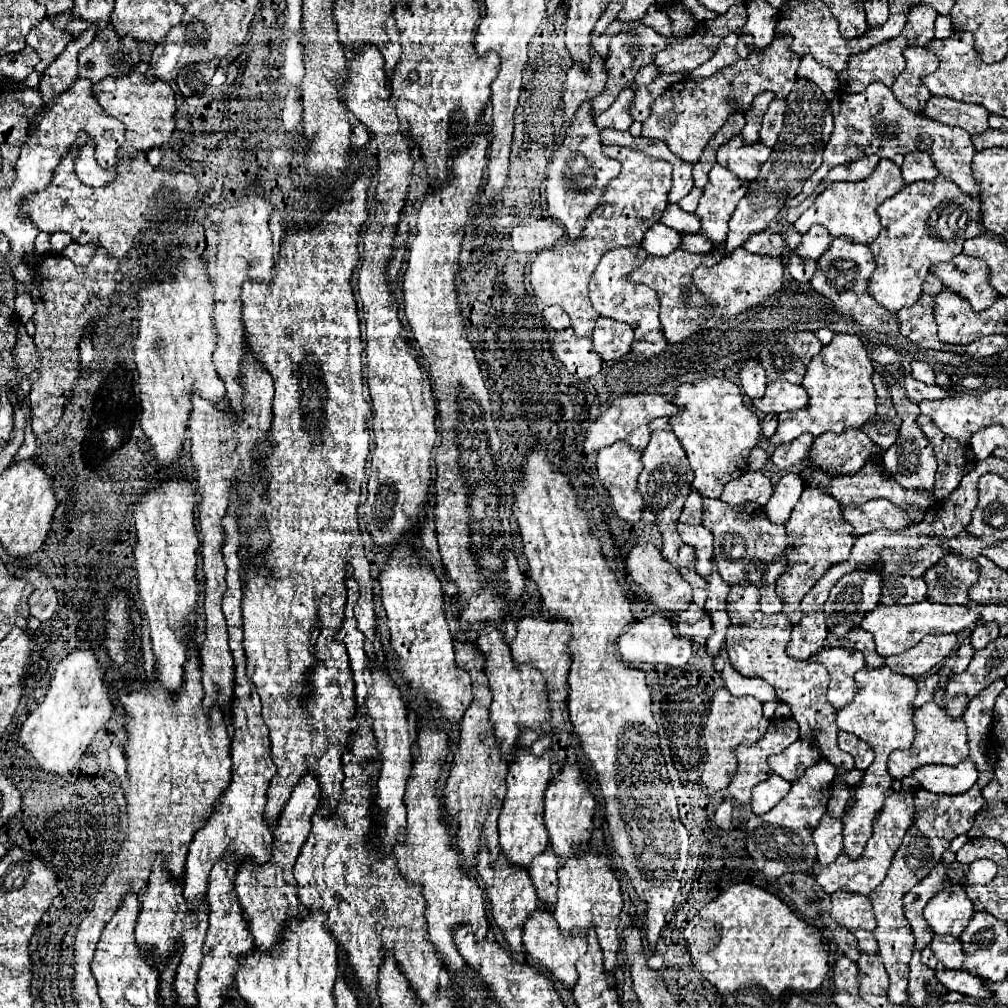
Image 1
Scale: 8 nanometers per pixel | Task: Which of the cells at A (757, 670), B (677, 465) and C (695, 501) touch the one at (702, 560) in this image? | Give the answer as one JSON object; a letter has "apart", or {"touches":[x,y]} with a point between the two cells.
{"A":"apart","B":{"touches":[680,536]},"C":{"touches":[688,523]}}

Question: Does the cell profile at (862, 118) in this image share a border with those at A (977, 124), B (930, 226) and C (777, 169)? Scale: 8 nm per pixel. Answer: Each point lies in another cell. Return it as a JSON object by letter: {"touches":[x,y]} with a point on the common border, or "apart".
{"A":{"touches":[947,124]},"B":{"touches":[959,188]},"C":{"touches":[822,155]}}

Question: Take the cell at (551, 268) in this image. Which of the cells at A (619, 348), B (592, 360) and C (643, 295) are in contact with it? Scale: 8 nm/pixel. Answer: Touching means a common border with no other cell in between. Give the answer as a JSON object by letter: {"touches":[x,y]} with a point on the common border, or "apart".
{"A":{"touches":[594,325]},"B":{"touches":[578,336]},"C":{"touches":[594,271]}}

